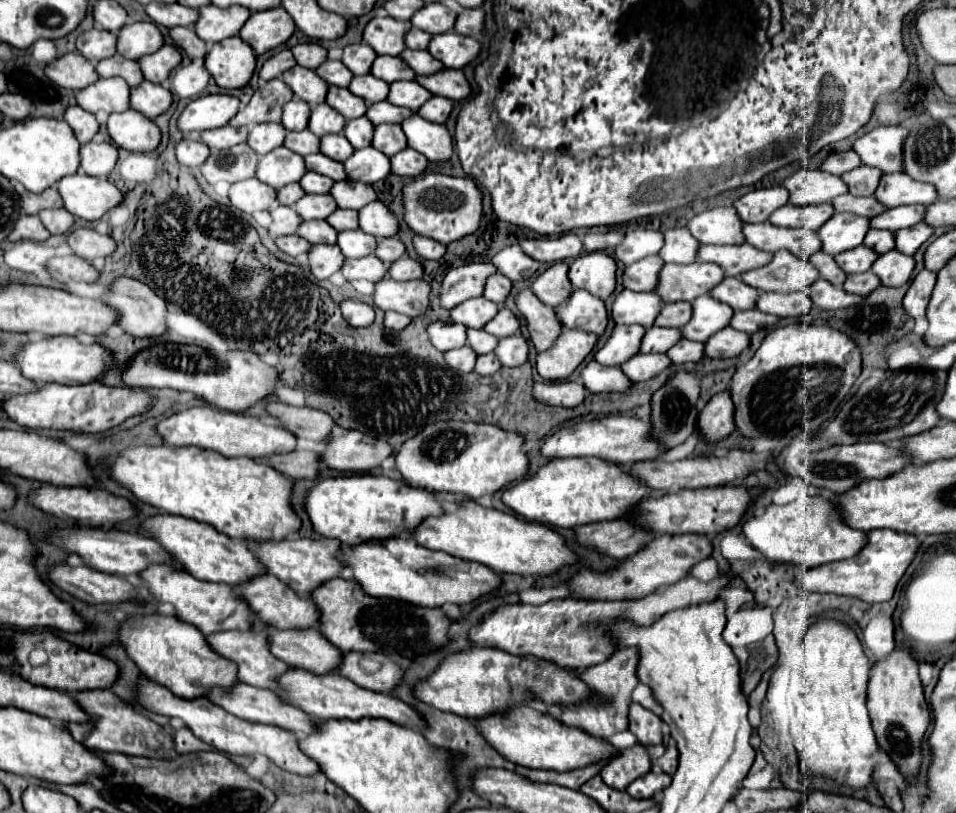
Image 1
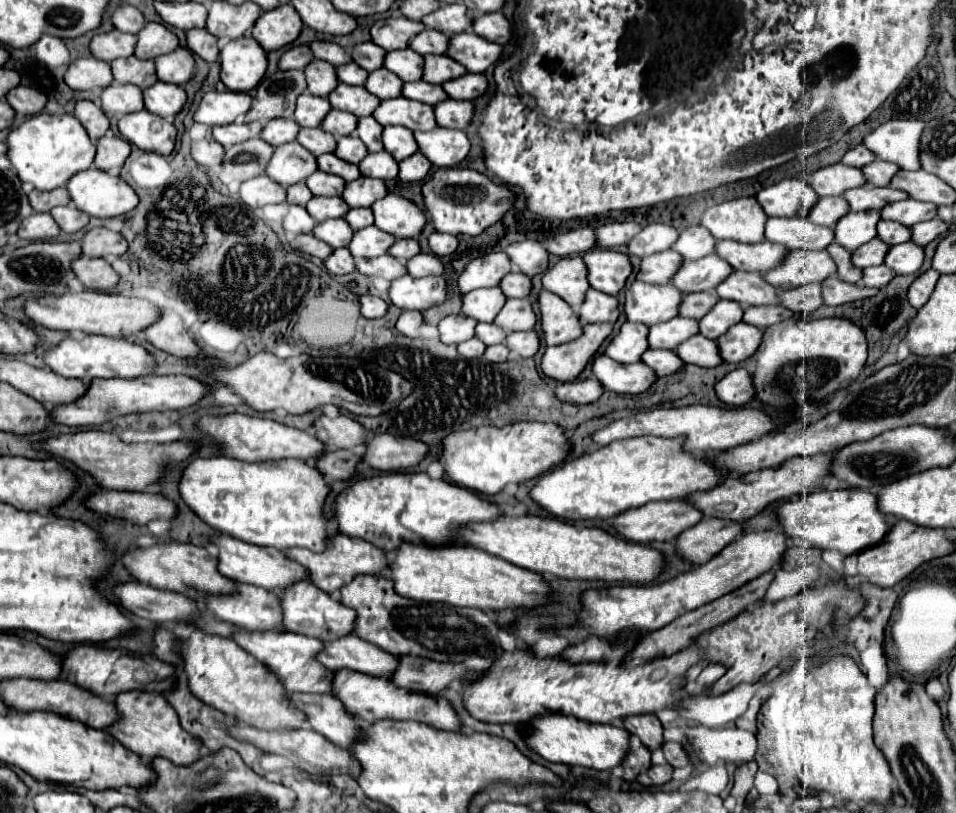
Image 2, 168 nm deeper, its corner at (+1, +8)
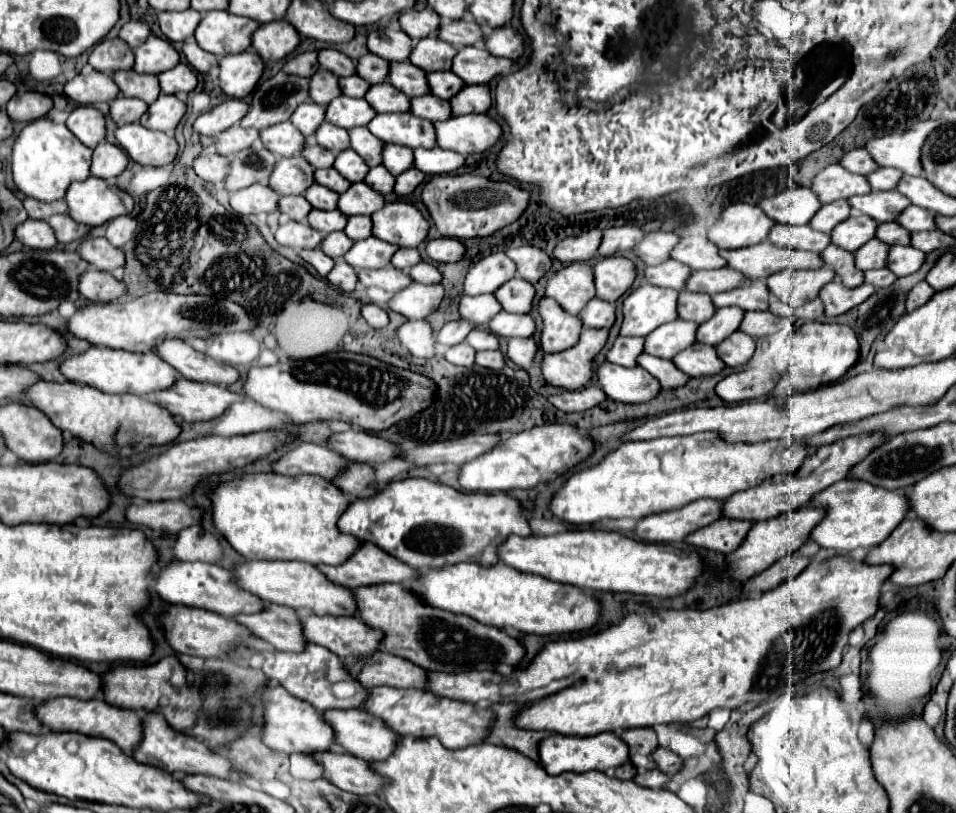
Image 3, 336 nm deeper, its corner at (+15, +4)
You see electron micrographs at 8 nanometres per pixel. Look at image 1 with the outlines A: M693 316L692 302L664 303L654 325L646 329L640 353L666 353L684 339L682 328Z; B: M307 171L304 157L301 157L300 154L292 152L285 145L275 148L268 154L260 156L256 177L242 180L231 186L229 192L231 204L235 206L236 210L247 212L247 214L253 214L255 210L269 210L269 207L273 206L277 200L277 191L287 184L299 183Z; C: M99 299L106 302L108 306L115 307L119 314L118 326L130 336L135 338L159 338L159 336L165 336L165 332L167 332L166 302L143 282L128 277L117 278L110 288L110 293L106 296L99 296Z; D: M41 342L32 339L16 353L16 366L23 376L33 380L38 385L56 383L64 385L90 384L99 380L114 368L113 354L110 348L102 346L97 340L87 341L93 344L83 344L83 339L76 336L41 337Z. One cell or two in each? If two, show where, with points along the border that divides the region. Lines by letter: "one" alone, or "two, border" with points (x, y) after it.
A: two, border (654, 325), (679, 327), (681, 329)
B: two, border (256, 177), (267, 183), (277, 190)
C: one
D: one

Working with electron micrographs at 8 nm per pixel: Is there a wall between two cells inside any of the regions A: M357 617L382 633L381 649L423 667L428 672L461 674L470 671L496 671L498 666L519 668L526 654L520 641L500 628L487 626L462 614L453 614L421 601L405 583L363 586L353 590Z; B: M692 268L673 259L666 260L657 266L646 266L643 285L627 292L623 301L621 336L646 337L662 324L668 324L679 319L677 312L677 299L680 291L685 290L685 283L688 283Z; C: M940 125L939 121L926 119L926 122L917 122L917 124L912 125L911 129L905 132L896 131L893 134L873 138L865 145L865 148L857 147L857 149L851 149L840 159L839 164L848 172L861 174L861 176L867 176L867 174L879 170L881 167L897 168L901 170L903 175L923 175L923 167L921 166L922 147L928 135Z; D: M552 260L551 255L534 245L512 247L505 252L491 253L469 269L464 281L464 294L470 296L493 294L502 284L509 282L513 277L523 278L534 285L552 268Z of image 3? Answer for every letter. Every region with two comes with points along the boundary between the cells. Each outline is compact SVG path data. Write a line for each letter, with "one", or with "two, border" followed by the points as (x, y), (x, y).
A: one
B: two, border (644, 282), (662, 287), (671, 287), (678, 293)
C: two, border (865, 148), (871, 158), (880, 167)
D: two, border (505, 252), (514, 263), (517, 276)

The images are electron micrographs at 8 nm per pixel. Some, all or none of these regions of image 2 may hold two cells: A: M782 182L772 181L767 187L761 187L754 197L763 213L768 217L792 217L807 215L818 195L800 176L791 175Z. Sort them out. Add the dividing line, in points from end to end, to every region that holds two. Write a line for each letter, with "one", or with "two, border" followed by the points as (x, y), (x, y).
A: one

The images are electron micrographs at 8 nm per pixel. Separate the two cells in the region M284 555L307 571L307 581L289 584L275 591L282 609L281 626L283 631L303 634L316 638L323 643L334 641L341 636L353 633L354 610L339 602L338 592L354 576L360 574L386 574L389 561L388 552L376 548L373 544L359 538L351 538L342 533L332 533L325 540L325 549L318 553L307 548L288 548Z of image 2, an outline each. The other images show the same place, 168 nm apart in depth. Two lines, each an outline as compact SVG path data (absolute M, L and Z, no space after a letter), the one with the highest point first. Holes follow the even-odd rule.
M332 533L325 540L325 549L318 553L307 548L288 548L284 551L284 555L289 560L293 560L307 571L307 579L314 584L319 590L327 592L327 594L338 594L342 586L348 584L354 576L360 574L386 574L387 564L389 561L388 552L376 548L373 544L365 542L359 538L351 538L342 533Z
M309 580L294 582L286 588L279 588L275 593L278 595L282 609L283 631L303 634L321 640L323 643L353 633L354 610L342 605L336 594L331 595L319 590Z

